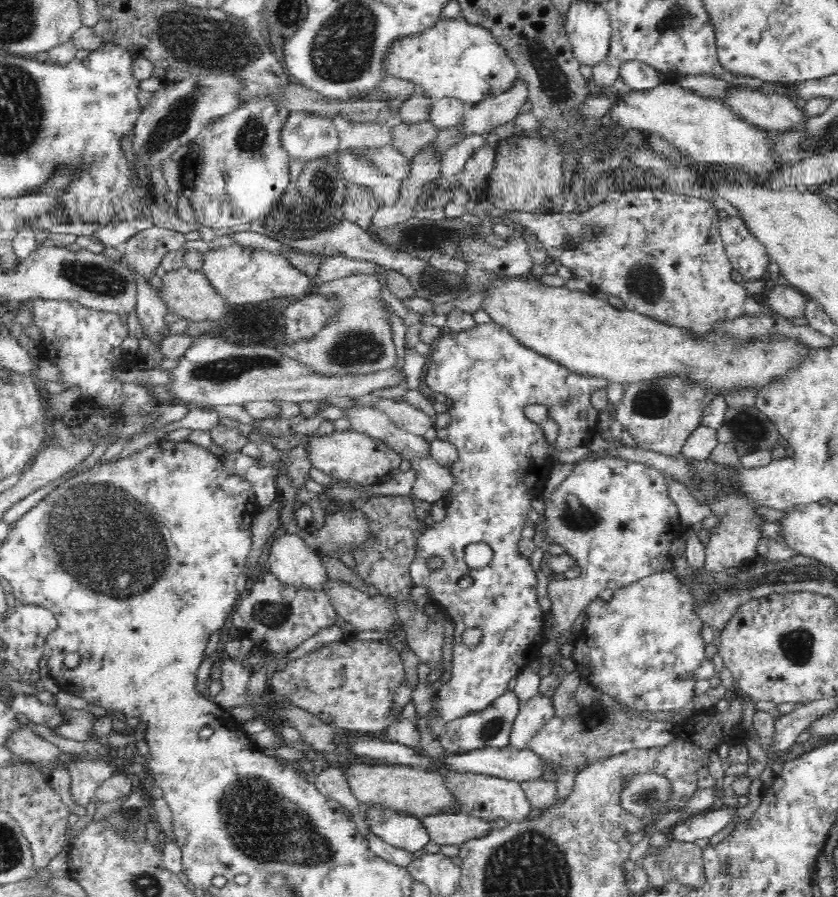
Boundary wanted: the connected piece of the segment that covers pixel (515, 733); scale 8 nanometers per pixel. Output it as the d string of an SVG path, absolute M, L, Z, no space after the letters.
M538 691L532 698L521 700L519 713L513 726L514 730L512 730L510 745L526 749L527 740L554 715L556 715L556 709L553 697L550 698L550 696Z

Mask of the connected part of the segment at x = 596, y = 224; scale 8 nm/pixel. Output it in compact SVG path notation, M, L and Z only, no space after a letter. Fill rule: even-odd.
M639 185L630 186L628 191L615 200L605 200L597 206L577 209L570 213L518 213L512 212L511 220L519 228L534 234L542 244L547 256L559 260L570 268L574 276L583 278L592 289L605 292L610 297L623 300L625 308L645 314L660 322L673 323L702 329L722 321L734 322L740 317L784 318L770 305L756 303L746 296L742 283L732 279L732 267L726 255L719 231L718 208L710 200L698 195L680 194L662 188L643 189Z

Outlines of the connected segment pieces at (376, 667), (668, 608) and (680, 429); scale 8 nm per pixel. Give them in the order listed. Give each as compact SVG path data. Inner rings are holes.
M350 633L308 656L288 662L283 671L275 671L271 678L269 692L287 698L296 706L309 710L329 724L336 732L353 734L374 734L384 731L396 717L388 717L394 693L406 684L406 670L402 654L390 644L389 638L357 638Z
M662 570L633 583L614 591L610 602L595 600L587 606L588 628L573 643L575 668L596 690L608 694L620 702L622 707L650 712L679 710L695 697L698 680L695 670L705 658L705 643L701 635L704 624L692 611L693 597L670 570ZM683 673L688 673L689 677L680 678L679 675Z
M678 379L635 382L627 386L622 400L615 405L615 419L638 446L661 454L676 455L680 454L687 436L698 428L702 411L713 397Z

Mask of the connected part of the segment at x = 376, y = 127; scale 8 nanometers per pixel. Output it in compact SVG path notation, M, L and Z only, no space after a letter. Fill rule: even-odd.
M342 113L332 117L340 133L339 148L346 151L348 146L384 146L388 144L388 132L392 124L360 124L349 121Z

